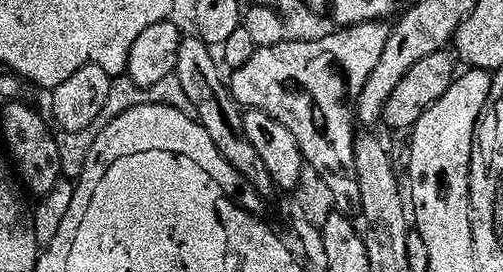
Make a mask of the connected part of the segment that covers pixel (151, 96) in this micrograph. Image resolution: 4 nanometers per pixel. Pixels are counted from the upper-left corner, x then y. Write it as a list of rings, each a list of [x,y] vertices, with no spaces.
[[[176,73],[170,74],[165,80],[161,80],[159,84],[151,88],[139,88],[126,75],[118,75],[112,79],[106,105],[103,106],[101,114],[97,116],[93,124],[89,125],[85,131],[79,133],[67,133],[62,130],[56,133],[62,177],[66,181],[77,182],[81,176],[81,172],[84,170],[85,160],[88,159],[89,152],[95,147],[97,137],[101,136],[102,132],[105,132],[105,129],[109,128],[110,124],[113,124],[118,116],[124,115],[125,112],[131,111],[135,107],[147,105],[177,107],[183,115],[198,119],[198,110],[193,106],[191,100],[189,100]]]

